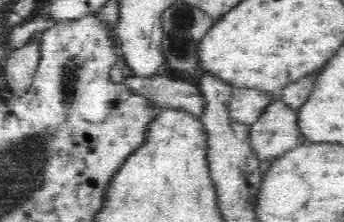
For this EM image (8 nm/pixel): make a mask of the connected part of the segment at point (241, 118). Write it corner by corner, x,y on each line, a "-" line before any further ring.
234,86
228,105
230,116
238,123
251,126
277,98
276,91

